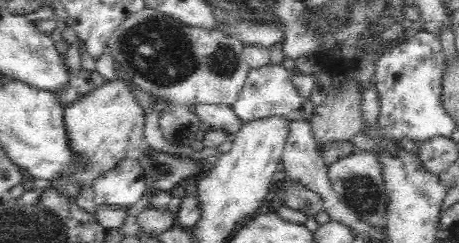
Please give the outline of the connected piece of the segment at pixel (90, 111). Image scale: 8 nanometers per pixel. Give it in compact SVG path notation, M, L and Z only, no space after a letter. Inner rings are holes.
M104 80L103 84L100 85L99 88L92 89L91 92L88 92L85 96L80 97L79 100L76 100L73 104L70 104L68 107L66 107L64 115L65 115L66 129L69 130L70 141L73 142L73 151L80 152L81 156L85 156L85 160L88 160L88 167L85 168L86 171L78 171L76 175L66 175L64 178L58 178L58 179L70 180L70 181L75 180L76 182L81 182L81 184L86 183L90 185L96 178L98 178L98 176L100 176L105 171L114 168L118 164L118 162L120 162L122 159L125 159L126 157L133 157L134 154L136 154L143 147L145 147L145 138L144 138L145 112L138 105L136 98L134 98L134 94L132 94L132 92L128 90L128 86L126 86L126 84L124 84L124 82L121 82L120 80Z

